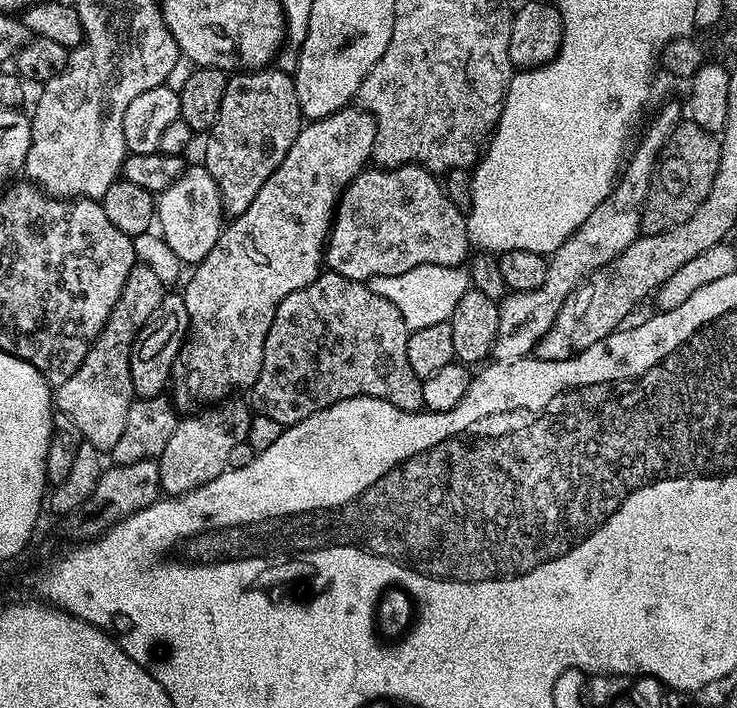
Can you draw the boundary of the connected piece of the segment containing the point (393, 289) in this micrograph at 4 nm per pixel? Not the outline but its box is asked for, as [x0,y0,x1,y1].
[367,264,470,330]

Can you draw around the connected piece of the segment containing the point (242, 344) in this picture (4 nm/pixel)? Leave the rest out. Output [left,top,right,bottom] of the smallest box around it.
[172,106,376,402]

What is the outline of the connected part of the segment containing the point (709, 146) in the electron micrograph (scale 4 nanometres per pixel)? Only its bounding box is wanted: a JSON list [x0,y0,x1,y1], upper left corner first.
[640,122,720,234]

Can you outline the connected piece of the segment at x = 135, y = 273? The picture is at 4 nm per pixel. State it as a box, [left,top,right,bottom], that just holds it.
[55,262,166,454]

